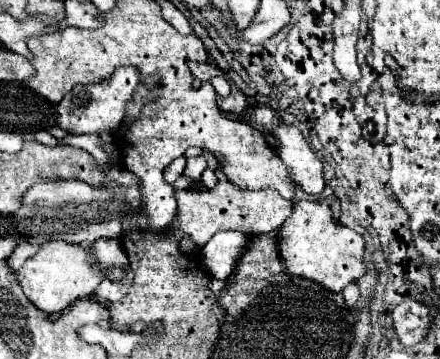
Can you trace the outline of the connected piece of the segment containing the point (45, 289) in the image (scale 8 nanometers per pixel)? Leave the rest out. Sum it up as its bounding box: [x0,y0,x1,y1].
[18,241,100,315]

